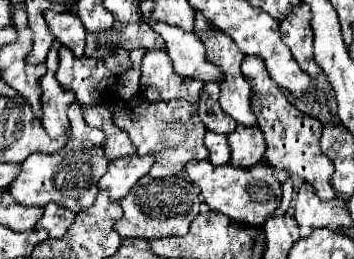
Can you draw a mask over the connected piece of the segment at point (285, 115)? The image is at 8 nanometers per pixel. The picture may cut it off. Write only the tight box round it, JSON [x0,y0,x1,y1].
[242,55,338,199]

